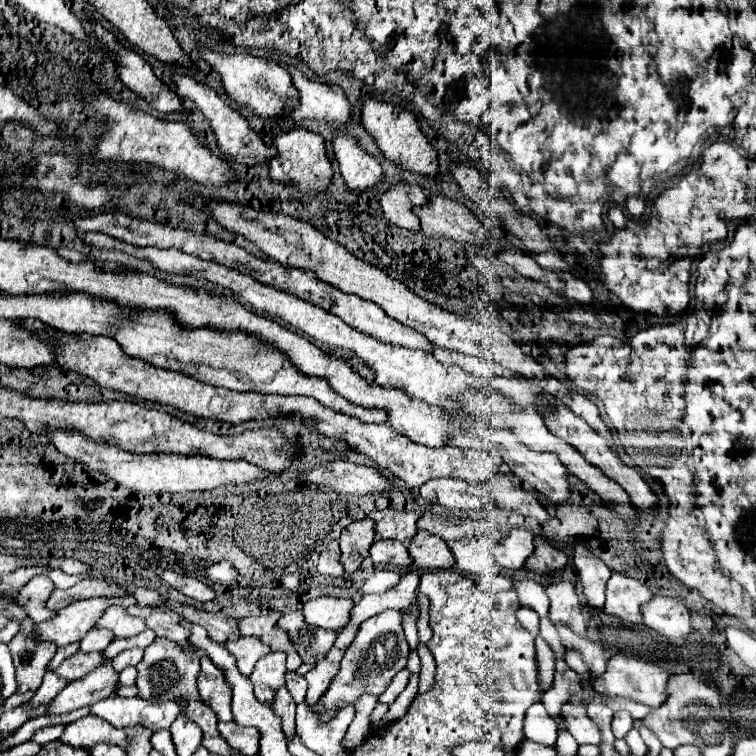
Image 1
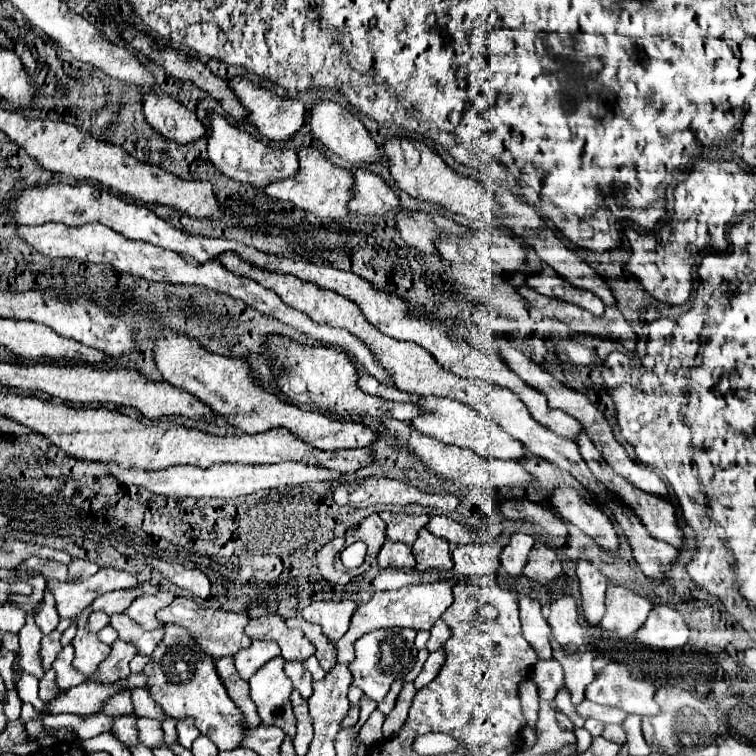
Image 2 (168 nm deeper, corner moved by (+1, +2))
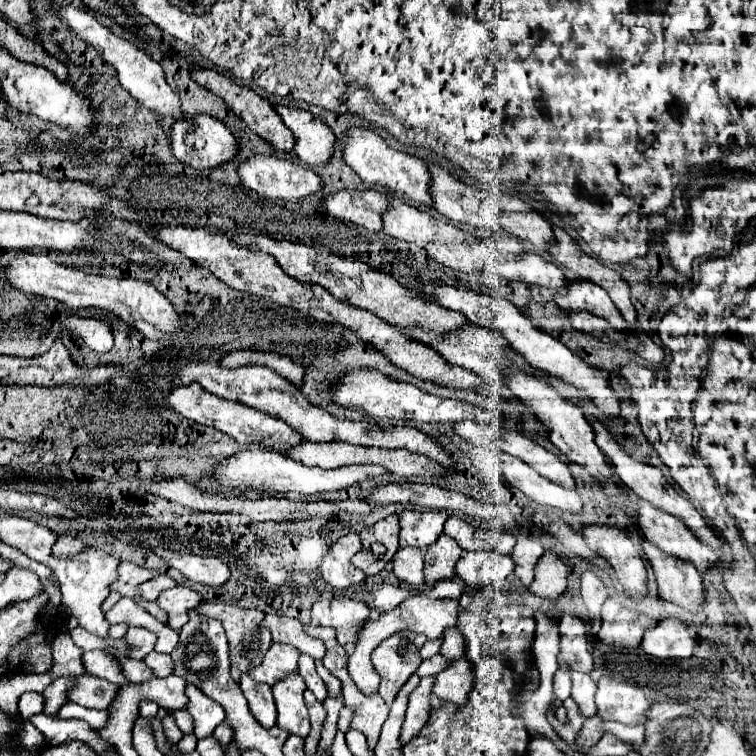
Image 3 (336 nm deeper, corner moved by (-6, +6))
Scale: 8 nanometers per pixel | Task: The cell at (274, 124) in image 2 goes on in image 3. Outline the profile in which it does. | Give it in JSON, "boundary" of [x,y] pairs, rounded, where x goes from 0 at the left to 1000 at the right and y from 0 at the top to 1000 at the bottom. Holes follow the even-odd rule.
{"boundary":[[[362,139],[362,144],[392,184],[389,202],[405,216],[429,218],[439,205],[442,176],[421,155],[402,144],[373,139]]]}

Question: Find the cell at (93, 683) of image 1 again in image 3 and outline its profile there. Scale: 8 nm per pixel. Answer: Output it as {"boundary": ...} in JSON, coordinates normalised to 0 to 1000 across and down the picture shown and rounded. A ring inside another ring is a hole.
{"boundary":[[[172,829],[164,845],[172,853],[172,872],[180,874],[188,874],[204,858],[206,851],[206,840],[188,829]]]}

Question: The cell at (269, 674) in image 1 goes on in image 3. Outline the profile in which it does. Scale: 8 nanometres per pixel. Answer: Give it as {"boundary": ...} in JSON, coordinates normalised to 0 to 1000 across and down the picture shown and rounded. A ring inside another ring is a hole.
{"boundary":[[[384,890],[384,896],[373,896],[368,906],[360,906],[362,927],[368,935],[365,959],[397,975],[405,975],[410,970],[407,938],[399,922],[402,914],[405,914],[405,906],[394,890]]]}

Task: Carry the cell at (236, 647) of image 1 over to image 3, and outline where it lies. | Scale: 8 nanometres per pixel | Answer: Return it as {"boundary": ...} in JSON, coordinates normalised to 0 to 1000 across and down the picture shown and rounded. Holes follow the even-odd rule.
{"boundary":[[[360,851],[357,858],[352,861],[347,877],[336,885],[328,888],[328,893],[339,901],[362,906],[370,896],[376,896],[378,890],[392,885],[392,874],[394,874],[397,861],[389,858],[386,853],[378,851]]]}

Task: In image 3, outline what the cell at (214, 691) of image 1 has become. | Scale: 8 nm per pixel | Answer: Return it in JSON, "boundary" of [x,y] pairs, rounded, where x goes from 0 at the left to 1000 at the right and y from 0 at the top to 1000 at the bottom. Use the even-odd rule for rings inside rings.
{"boundary":[[[323,890],[317,896],[317,909],[323,914],[328,935],[331,935],[333,946],[339,948],[339,954],[352,964],[362,962],[365,959],[365,933],[362,933],[357,909],[352,903],[336,901],[328,890]]]}

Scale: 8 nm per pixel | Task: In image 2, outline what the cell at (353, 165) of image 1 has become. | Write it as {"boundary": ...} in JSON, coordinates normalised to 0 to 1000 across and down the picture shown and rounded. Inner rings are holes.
{"boundary":[[[478,221],[467,229],[467,234],[470,234],[470,250],[467,250],[470,261],[462,269],[464,282],[480,287],[507,287],[512,282],[522,284],[530,279],[525,258],[501,231]]]}

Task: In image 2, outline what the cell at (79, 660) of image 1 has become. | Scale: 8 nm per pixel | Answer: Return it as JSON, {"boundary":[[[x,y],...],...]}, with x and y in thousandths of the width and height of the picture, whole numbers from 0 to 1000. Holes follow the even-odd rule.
{"boundary":[[[110,806],[104,819],[102,819],[102,843],[97,848],[99,856],[99,874],[97,880],[112,890],[112,893],[123,893],[131,885],[131,877],[136,877],[144,869],[147,856],[134,851],[128,837],[120,837],[115,832],[115,819],[120,813],[120,806]]]}

